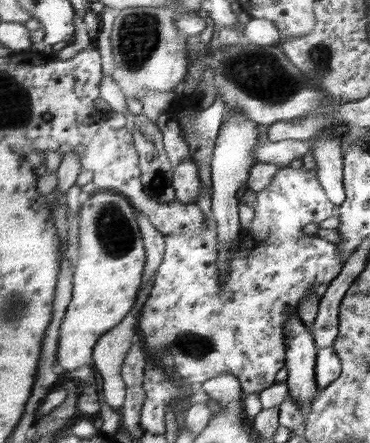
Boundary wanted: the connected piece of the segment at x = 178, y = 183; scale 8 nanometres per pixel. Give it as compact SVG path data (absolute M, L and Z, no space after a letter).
M192 157L186 158L184 164L175 169L174 186L178 201L184 204L198 202L202 192L203 178L197 162Z

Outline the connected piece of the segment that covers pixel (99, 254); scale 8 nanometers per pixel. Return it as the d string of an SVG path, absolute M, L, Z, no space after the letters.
M96 191L85 198L80 211L79 253L75 277L74 298L64 325L58 351L58 363L67 371L78 370L89 365L93 368L94 348L98 340L116 328L134 310L142 290L143 277L148 264L146 242L142 234L142 213L124 193L115 191Z

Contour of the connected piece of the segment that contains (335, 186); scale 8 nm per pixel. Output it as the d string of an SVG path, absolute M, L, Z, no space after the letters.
M322 134L316 140L312 153L316 161L318 182L337 208L346 200L343 185L345 152L342 152L341 136Z

